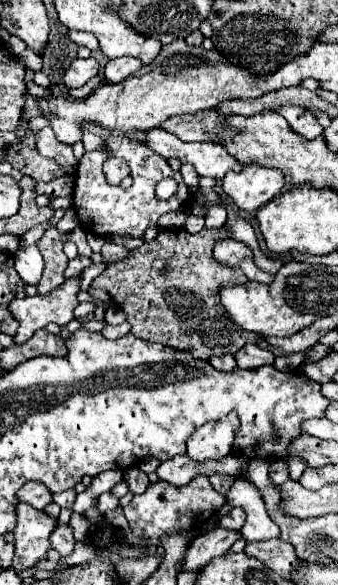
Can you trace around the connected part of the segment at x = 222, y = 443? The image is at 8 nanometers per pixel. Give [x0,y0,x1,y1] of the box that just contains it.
[187,417,237,461]

